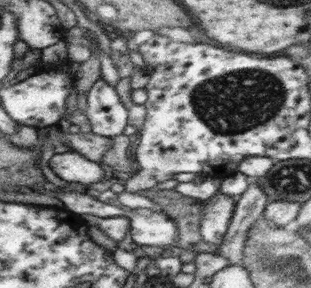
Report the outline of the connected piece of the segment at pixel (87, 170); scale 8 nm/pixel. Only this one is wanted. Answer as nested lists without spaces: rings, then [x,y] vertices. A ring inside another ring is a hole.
[[[73,151],[53,155],[45,167],[47,167],[47,171],[51,171],[55,177],[63,179],[65,183],[73,181],[73,183],[89,187],[91,183],[101,179],[99,165],[93,161],[87,161],[85,157],[81,157]]]

